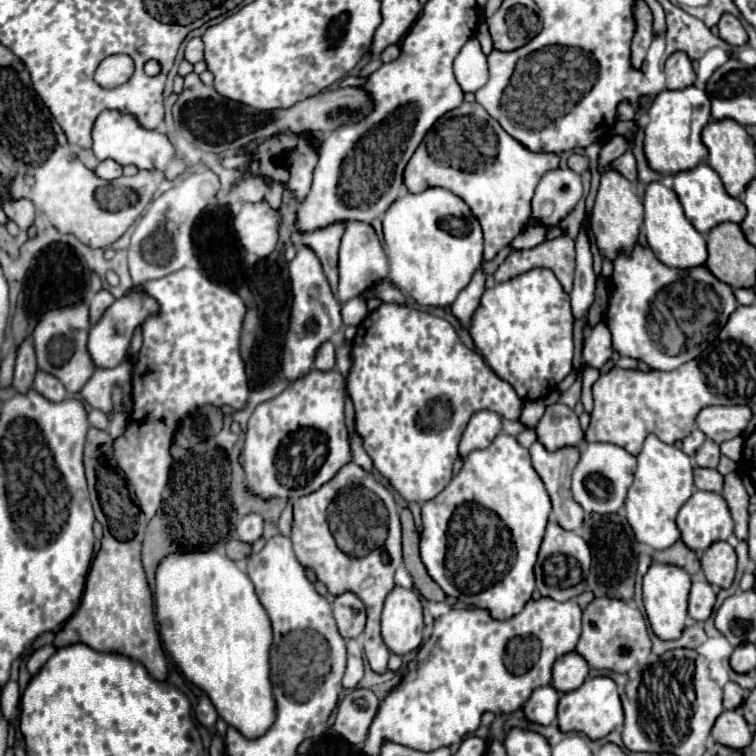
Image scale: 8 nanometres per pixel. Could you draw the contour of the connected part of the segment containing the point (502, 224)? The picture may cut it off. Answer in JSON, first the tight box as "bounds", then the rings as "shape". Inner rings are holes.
{"bounds":[405,102,559,262],"shape":[[[463,102],[459,108],[441,116],[437,120],[437,134],[427,134],[415,150],[405,168],[405,186],[409,192],[441,186],[463,198],[483,228],[483,262],[489,262],[527,226],[535,188],[541,176],[555,168],[559,168],[557,154],[523,148],[481,104]]]}

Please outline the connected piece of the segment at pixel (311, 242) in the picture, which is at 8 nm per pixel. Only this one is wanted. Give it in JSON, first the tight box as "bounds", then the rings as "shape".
{"bounds":[291,222,345,292],"shape":[[[337,222],[311,234],[293,232],[291,236],[293,244],[307,244],[309,248],[315,250],[333,292],[337,292],[337,250],[339,250],[339,240],[343,236],[343,228],[345,228],[345,222]]]}

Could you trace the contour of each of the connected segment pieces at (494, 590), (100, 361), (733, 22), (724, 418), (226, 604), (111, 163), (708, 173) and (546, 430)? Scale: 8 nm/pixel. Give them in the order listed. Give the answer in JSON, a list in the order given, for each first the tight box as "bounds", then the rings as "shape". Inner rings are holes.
[{"bounds":[421,434,551,620],"shape":[[[499,434],[487,448],[475,450],[463,460],[463,468],[439,496],[421,504],[421,560],[429,576],[447,596],[455,596],[473,608],[485,608],[495,620],[507,620],[525,608],[535,590],[533,568],[549,512],[551,500],[543,488],[543,480],[539,480],[539,474],[531,468],[529,450],[523,448],[515,436]]]},{"bounds":[87,286,159,368],"shape":[[[137,286],[131,288],[125,296],[117,298],[107,308],[107,312],[101,316],[101,320],[91,328],[91,334],[89,334],[87,348],[89,348],[89,354],[91,354],[93,362],[95,362],[95,366],[97,368],[115,368],[115,366],[119,366],[127,356],[127,350],[129,350],[135,328],[141,326],[147,318],[157,316],[157,314],[159,314],[157,300],[147,296],[147,292],[139,290]]]},{"bounds":[719,14,747,46],"shape":[[[723,14],[719,20],[719,38],[723,38],[731,46],[743,46],[747,42],[747,32],[741,26],[739,18],[733,14]]]},{"bounds":[697,406,753,444],"shape":[[[707,406],[697,416],[697,426],[717,444],[741,436],[753,412],[749,406]]]},{"bounds":[155,543,275,738],"shape":[[[227,543],[224,545],[216,545],[215,548],[207,550],[207,552],[173,552],[171,556],[165,556],[159,566],[157,566],[157,586],[155,586],[155,612],[157,612],[157,624],[159,624],[159,634],[163,640],[163,646],[171,652],[173,660],[177,662],[177,666],[181,668],[181,672],[185,674],[185,678],[189,682],[193,682],[195,686],[203,688],[211,702],[215,704],[219,716],[235,726],[243,736],[247,738],[257,738],[261,734],[265,734],[269,730],[269,726],[275,722],[275,700],[271,694],[271,680],[269,680],[269,648],[271,648],[271,640],[273,640],[273,632],[271,632],[271,624],[269,624],[269,616],[265,612],[265,608],[261,606],[255,588],[247,576],[245,564],[247,559],[242,561],[234,561],[227,558]]]},{"bounds":[93,160,123,180],"shape":[[[103,160],[97,164],[97,168],[93,172],[103,180],[115,180],[123,174],[123,168],[115,160]]]},{"bounds":[673,162,747,234],"shape":[[[701,162],[699,166],[695,166],[691,170],[677,172],[673,190],[677,192],[677,196],[679,196],[681,204],[683,204],[687,220],[701,234],[707,234],[711,228],[715,228],[721,222],[741,222],[743,216],[747,214],[747,208],[743,208],[743,202],[739,198],[733,198],[733,196],[729,196],[725,192],[719,174],[707,162]]]},{"bounds":[535,402,585,450],"shape":[[[561,402],[547,406],[535,430],[547,450],[559,450],[571,444],[579,446],[585,440],[585,432],[579,424],[577,414]]]}]

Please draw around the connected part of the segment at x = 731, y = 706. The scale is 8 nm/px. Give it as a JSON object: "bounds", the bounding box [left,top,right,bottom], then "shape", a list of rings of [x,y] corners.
{"bounds":[723,682,749,710],"shape":[[[727,682],[727,684],[723,686],[723,706],[725,706],[727,710],[737,710],[737,708],[741,708],[741,706],[743,706],[743,700],[747,700],[747,696],[749,696],[749,690],[741,688],[741,686],[735,684],[735,682]]]}

